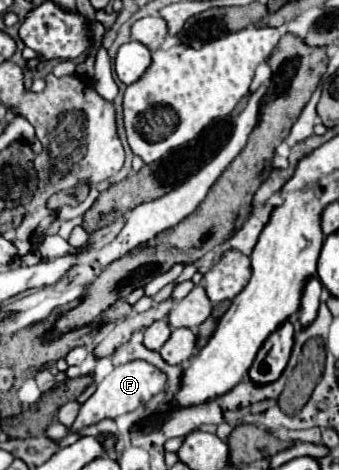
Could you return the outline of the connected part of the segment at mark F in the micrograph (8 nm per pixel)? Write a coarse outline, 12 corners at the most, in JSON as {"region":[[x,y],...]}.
{"region":[[118,365],[80,407],[72,431],[144,407],[166,373]]}

